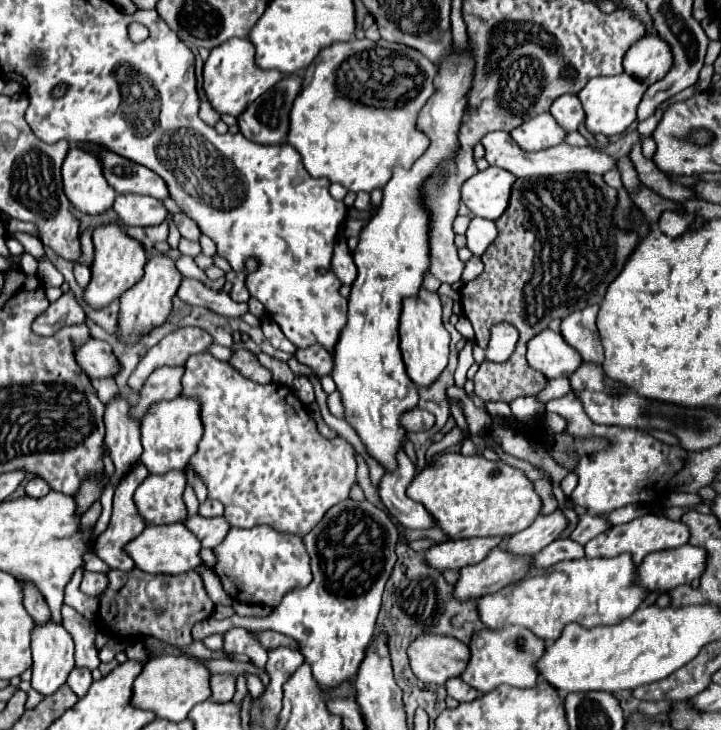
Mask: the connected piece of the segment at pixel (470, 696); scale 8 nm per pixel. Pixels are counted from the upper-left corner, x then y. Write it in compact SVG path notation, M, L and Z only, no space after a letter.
M452 677L446 681L446 691L448 691L448 697L456 699L458 703L464 703L464 701L474 701L478 697L478 691L470 685L466 685L460 677Z

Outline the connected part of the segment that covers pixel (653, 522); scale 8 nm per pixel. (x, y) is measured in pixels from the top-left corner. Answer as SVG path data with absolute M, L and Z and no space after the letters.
M644 515L644 517L632 519L630 523L610 527L602 535L598 535L590 543L586 543L584 549L586 549L586 557L616 557L620 553L632 553L634 563L640 565L648 553L682 547L688 543L688 539L690 539L690 531L682 521L670 521L670 519L656 517L656 515Z

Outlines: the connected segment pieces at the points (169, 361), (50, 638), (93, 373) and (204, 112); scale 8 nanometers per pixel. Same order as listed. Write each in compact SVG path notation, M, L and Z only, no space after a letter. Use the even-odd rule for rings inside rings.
M184 327L166 335L156 347L152 347L132 371L128 385L140 391L150 373L158 367L182 367L190 355L206 351L212 337L200 327Z
M50 621L46 627L32 631L32 689L42 695L52 695L60 689L74 669L74 641L70 633Z
M90 337L74 349L74 357L90 379L114 377L120 373L120 363L116 361L116 355L106 341ZM110 371L114 371L114 375L110 375Z
M202 99L202 105L200 105L200 117L202 117L206 123L210 123L210 125L216 125L216 121L220 119L220 115L212 109L212 105L210 105L208 99Z

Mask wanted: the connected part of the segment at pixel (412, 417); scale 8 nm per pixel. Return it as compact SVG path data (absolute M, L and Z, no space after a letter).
M410 409L406 411L402 417L400 417L400 425L406 429L406 431L426 431L434 425L434 415L430 415L428 411L424 409Z

